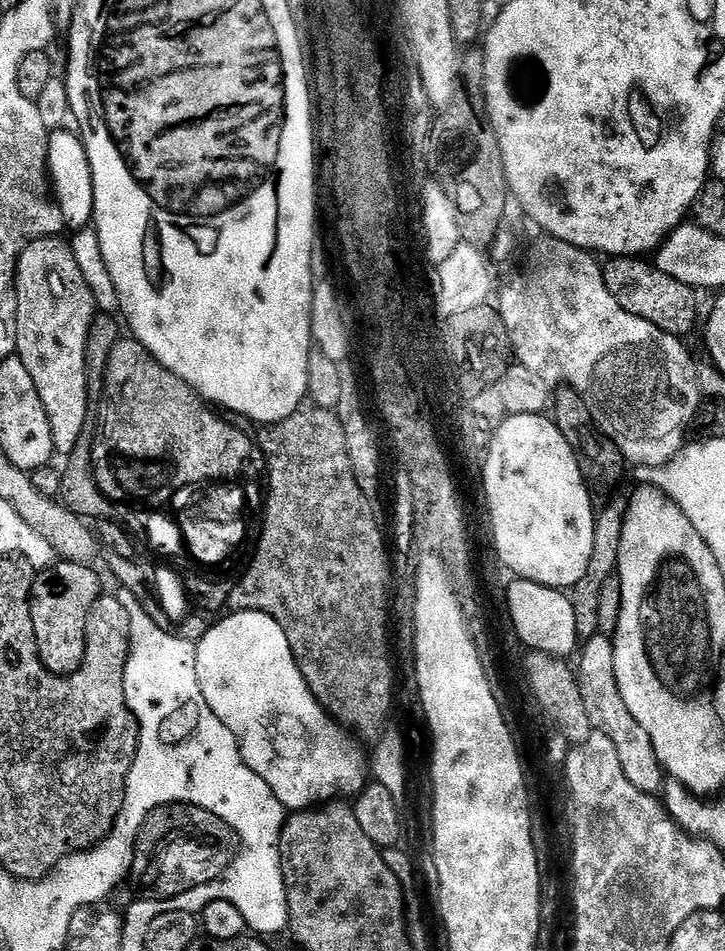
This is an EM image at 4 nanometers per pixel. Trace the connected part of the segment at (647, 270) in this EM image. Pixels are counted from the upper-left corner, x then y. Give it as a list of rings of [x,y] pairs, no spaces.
[[[613,256],[603,265],[604,281],[610,290],[610,294],[614,294],[614,298],[618,302],[618,306],[622,306],[622,310],[630,310],[630,314],[634,314],[638,318],[642,318],[646,322],[650,322],[654,326],[658,326],[658,330],[666,330],[666,334],[671,336],[679,336],[688,338],[688,335],[697,328],[702,320],[702,312],[700,316],[700,304],[696,301],[698,292],[683,282],[678,282],[675,278],[670,278],[670,274],[662,274],[662,270],[656,268],[655,263],[649,262],[647,259],[637,258],[635,256]]]

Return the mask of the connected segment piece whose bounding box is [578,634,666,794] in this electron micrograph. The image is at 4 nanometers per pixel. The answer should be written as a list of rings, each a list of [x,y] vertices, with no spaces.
[[[597,634],[587,637],[579,649],[578,679],[582,690],[582,702],[586,702],[586,714],[590,714],[593,729],[608,736],[610,742],[614,742],[614,750],[622,764],[622,774],[626,774],[630,786],[649,794],[656,794],[666,783],[666,773],[652,752],[646,730],[642,730],[638,722],[634,722],[634,714],[630,714],[626,702],[622,702],[622,690],[618,690],[618,678],[614,674],[612,641],[611,635]]]

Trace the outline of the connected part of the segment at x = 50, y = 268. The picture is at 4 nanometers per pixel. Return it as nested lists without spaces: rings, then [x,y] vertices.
[[[44,236],[30,246],[26,246],[26,250],[20,256],[20,261],[16,267],[16,301],[18,302],[16,355],[19,356],[21,362],[26,366],[26,370],[30,370],[30,378],[34,378],[34,386],[38,386],[38,394],[42,398],[42,406],[46,406],[46,414],[50,418],[50,430],[54,438],[56,452],[61,457],[66,458],[72,453],[74,446],[78,446],[78,438],[82,438],[82,430],[90,418],[90,412],[88,412],[88,403],[90,403],[88,394],[88,340],[92,336],[92,329],[98,315],[96,296],[92,292],[91,286],[87,284],[87,280],[83,276],[82,267],[78,264],[78,259],[75,258],[71,243],[67,239],[64,241],[64,238],[60,236]]]

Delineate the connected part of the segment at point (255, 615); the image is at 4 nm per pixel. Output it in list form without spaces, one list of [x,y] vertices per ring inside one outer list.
[[[233,611],[228,615],[232,616],[218,621],[217,624],[216,622],[213,623],[209,627],[208,633],[196,644],[198,682],[202,686],[202,694],[210,706],[210,710],[214,710],[214,714],[218,714],[218,718],[222,718],[224,725],[235,734],[236,741],[240,743],[240,753],[246,762],[246,766],[250,766],[250,770],[254,770],[254,774],[258,774],[258,778],[262,778],[262,782],[266,782],[266,786],[270,786],[270,790],[274,790],[274,798],[278,798],[278,802],[286,810],[311,808],[321,802],[335,801],[337,798],[343,797],[340,796],[343,792],[349,792],[349,794],[359,792],[366,783],[366,777],[364,777],[364,772],[366,776],[366,752],[364,756],[363,750],[359,748],[361,745],[329,716],[328,711],[316,701],[314,694],[306,686],[306,682],[296,665],[290,642],[284,633],[284,627],[265,612]]]

